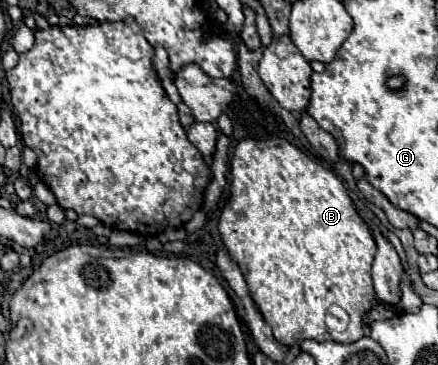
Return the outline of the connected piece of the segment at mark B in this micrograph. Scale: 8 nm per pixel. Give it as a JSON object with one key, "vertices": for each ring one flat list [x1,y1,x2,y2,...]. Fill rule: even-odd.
{"vertices":[[275,138,275,140,241,140,233,152,233,160,231,160,231,186,229,186,229,202,223,208,221,216,219,216,219,232,223,238,223,244,227,246,227,252,231,256,231,260,241,268,243,278,247,282,247,290,257,306,257,310,261,312,263,320,273,328,273,336,277,338,277,342,285,344,285,346,293,346,299,344,307,338,317,340,317,342,325,342,325,340,337,340,341,344,351,344,357,342,363,336,363,324,365,324,365,314,373,308,373,304,377,302,375,290,373,290,373,280,371,280,371,264,373,264,373,256,375,256,375,240,371,236,369,226,363,222,363,218,357,214,353,200,349,198,343,182,339,180,339,176,335,172,331,172,329,168,325,168,319,162,313,162,311,158,307,158,299,148,295,148,293,144,289,144,283,138]]}

